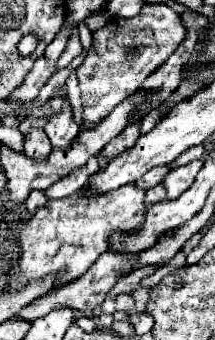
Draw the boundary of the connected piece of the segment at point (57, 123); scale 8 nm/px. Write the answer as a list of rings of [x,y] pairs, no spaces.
[[[63,103],[63,111],[59,115],[49,117],[45,125],[45,133],[53,147],[69,147],[75,139],[75,135],[81,131],[81,127],[73,119],[73,109],[69,103]]]

